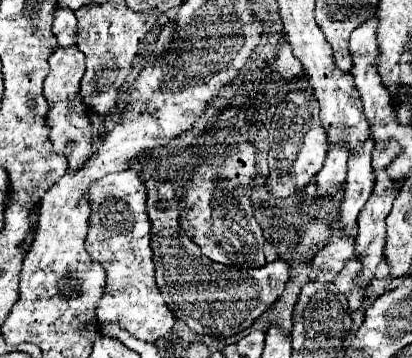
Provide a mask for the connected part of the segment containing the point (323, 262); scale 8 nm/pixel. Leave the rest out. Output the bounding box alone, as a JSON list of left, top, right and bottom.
[312,237,358,273]

